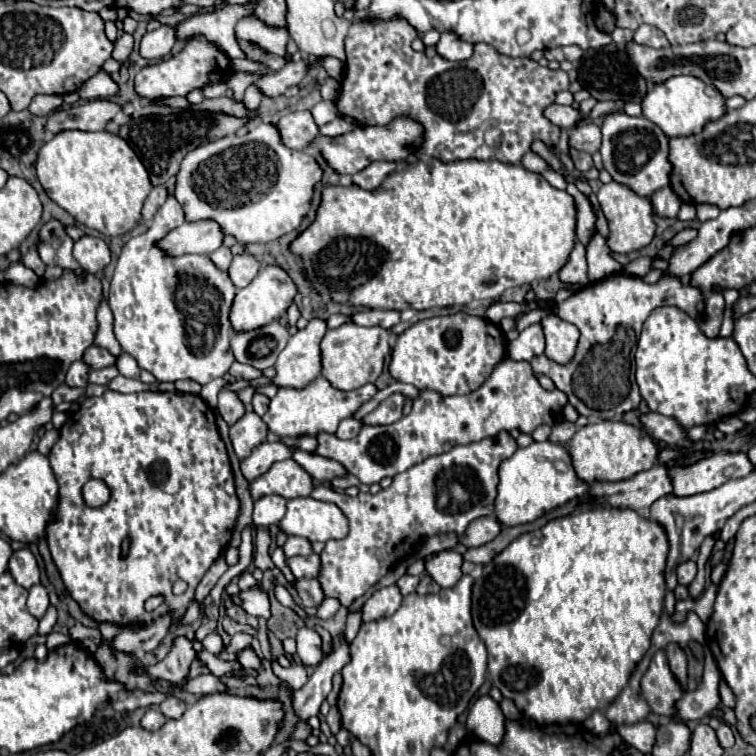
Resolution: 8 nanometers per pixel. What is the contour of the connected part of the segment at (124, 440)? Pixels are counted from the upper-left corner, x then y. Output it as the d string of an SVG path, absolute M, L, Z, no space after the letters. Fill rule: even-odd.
M107 389L101 397L87 397L87 399L83 399L81 405L79 405L79 409L69 415L69 419L65 421L65 425L59 429L59 441L53 445L53 449L49 453L49 463L51 463L53 471L55 471L57 483L59 483L59 499L57 499L57 507L53 509L51 521L47 523L45 537L47 537L47 543L49 543L49 551L51 551L53 563L57 565L59 575L63 579L63 585L69 591L69 595L79 603L81 611L85 615L89 615L91 619L95 619L97 623L115 623L115 625L121 625L121 627L125 627L125 625L147 627L157 617L161 617L165 613L171 613L173 623L181 621L181 617L185 615L187 607L195 601L195 589L197 589L199 581L203 579L203 575L207 573L207 569L211 567L211 563L229 545L229 539L231 539L231 533L233 533L233 527L235 527L235 519L237 519L237 513L239 513L239 499L237 499L237 493L235 493L235 479L233 479L229 455L227 455L225 443L223 443L223 439L221 439L221 435L217 431L215 415L213 415L211 407L199 395L191 395L191 393L145 391L145 393L123 395L123 393L117 393L117 391ZM89 479L101 479L101 481L105 481L107 487L109 487L109 491L111 491L109 501L105 505L101 505L101 507L95 507L95 509L89 509L85 505L83 493L81 493L83 485ZM125 541L129 541L129 553L127 553L127 557L121 555L121 549L123 549L123 543ZM177 579L181 579L181 581L187 583L187 589L181 595L175 595L173 593L173 585L175 585ZM157 593L163 593L165 595L165 601L155 611L145 611L145 601L151 595L157 595Z

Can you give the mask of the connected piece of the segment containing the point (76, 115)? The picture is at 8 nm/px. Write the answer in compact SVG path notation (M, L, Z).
M107 99L87 101L83 105L73 105L69 111L55 111L47 117L45 131L61 133L67 129L79 131L103 131L107 121L111 121L119 113L119 105Z

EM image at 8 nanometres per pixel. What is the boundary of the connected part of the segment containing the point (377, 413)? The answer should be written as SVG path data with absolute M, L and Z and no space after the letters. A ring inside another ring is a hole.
M393 393L385 401L381 401L369 415L361 419L363 425L391 425L403 415L405 397L401 393Z

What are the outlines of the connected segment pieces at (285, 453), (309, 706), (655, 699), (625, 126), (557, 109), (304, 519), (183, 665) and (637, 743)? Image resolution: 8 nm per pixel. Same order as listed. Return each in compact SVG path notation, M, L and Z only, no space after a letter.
M275 441L275 443L261 443L259 447L253 449L253 453L241 461L241 471L245 475L247 481L257 479L259 475L263 475L273 463L277 461L285 461L293 457L293 447L287 447L283 441Z
M343 641L333 655L325 657L317 665L317 669L309 677L309 681L299 691L293 691L293 697L291 697L293 711L301 721L307 721L309 717L319 715L319 707L325 701L325 697L329 695L329 691L331 691L331 677L337 671L341 671L343 665L347 665L347 661L349 661L347 647L349 645Z
M663 649L651 659L651 665L641 679L641 693L653 713L665 717L675 715L675 703L681 699L683 689L671 673Z
M623 111L609 113L601 125L603 167L615 183L629 187L641 197L653 195L657 189L669 185L671 163L667 161L667 135L645 117L631 117Z
M551 103L549 107L545 107L543 115L557 127L561 129L569 129L577 123L579 119L579 111L575 111L573 107L565 107L565 105L557 105L557 103Z
M311 497L287 501L287 513L279 521L285 535L299 535L309 541L329 541L347 535L347 519L337 505Z
M177 637L167 659L163 659L163 663L149 665L147 673L155 679L185 685L189 681L189 667L195 657L197 657L197 653L193 651L193 643L185 637Z
M639 721L639 723L633 723L633 725L619 725L617 731L637 751L641 751L645 755L651 753L653 745L655 745L655 727L653 727L653 723Z

